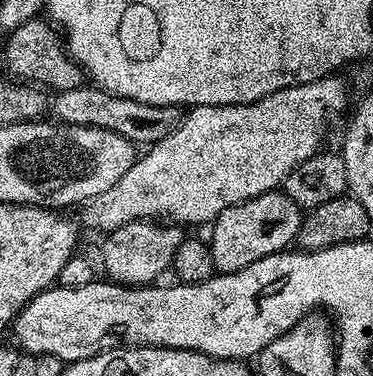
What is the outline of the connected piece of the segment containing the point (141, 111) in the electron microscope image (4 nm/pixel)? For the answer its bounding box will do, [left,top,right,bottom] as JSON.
[49,84,181,144]

